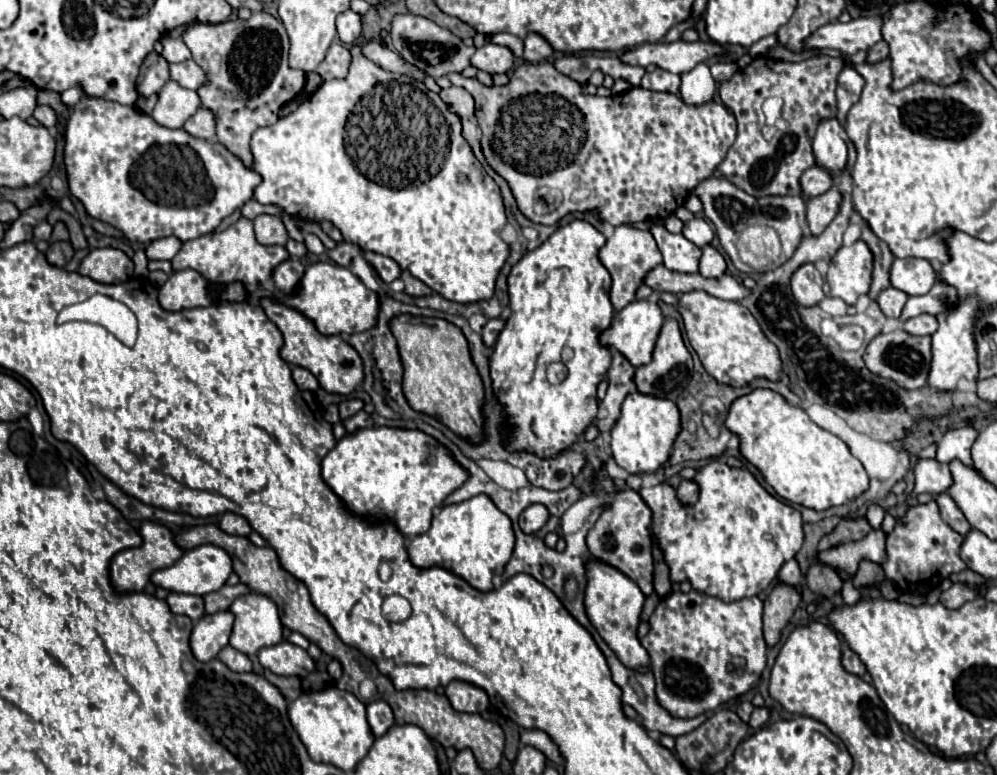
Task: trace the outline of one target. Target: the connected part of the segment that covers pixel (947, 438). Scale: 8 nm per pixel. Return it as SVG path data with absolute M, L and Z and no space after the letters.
M959 428L959 430L947 432L937 446L937 460L943 464L961 460L965 466L971 466L969 450L975 438L977 438L977 432L973 428Z

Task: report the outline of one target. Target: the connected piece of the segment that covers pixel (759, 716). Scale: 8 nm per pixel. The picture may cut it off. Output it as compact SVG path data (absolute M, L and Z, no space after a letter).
M755 708L753 714L751 714L751 720L749 720L749 726L753 730L759 730L767 722L767 718L769 718L769 710L767 708Z

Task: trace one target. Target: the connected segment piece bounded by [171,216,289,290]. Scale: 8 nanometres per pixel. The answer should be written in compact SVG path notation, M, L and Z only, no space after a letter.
M241 216L233 226L229 226L223 232L213 232L213 234L205 234L205 236L199 236L195 240L183 242L181 250L171 260L171 266L173 266L173 272L185 270L185 268L197 270L211 284L241 282L253 290L257 284L273 286L271 284L273 268L287 258L289 258L289 252L283 246L257 244L255 234L253 234L253 220Z

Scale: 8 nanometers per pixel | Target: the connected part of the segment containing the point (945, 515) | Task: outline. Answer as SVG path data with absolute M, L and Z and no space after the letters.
M939 494L937 496L937 504L939 504L939 510L941 510L941 518L955 530L959 532L961 536L965 536L965 532L971 530L969 522L965 520L963 512L957 508L955 500L951 500L949 494Z

